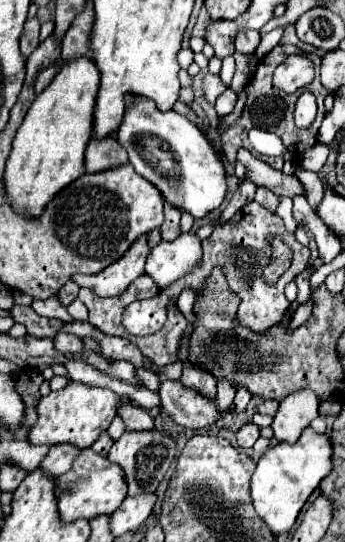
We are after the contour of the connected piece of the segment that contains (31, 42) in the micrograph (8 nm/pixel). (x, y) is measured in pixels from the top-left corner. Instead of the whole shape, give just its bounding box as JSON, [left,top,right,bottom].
[20,19,40,57]

